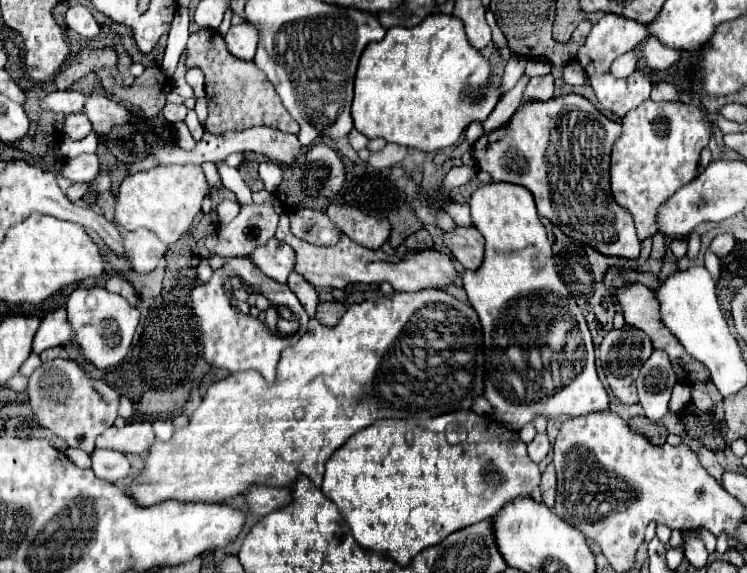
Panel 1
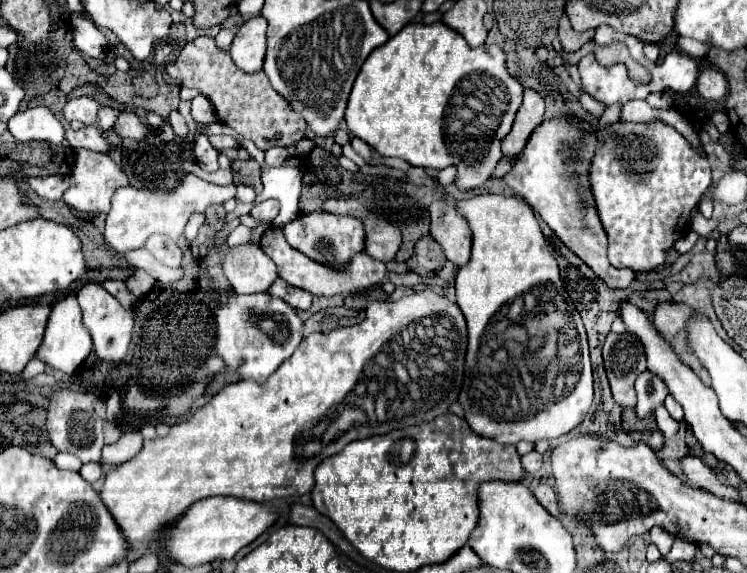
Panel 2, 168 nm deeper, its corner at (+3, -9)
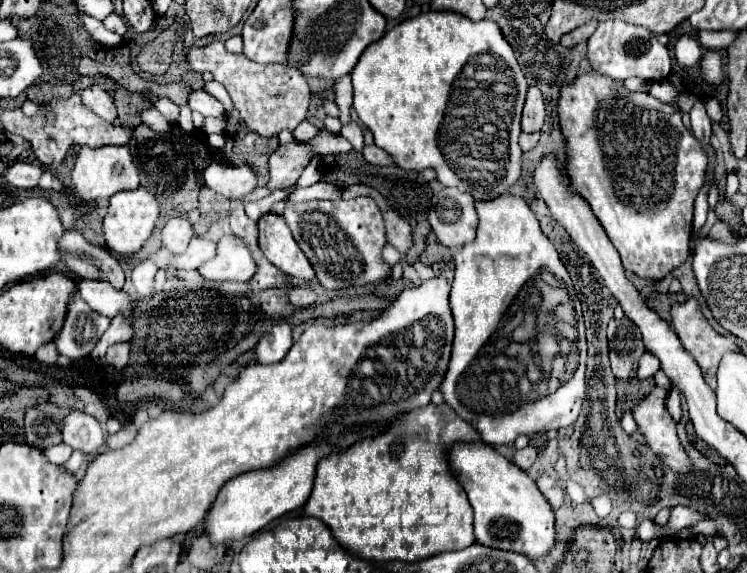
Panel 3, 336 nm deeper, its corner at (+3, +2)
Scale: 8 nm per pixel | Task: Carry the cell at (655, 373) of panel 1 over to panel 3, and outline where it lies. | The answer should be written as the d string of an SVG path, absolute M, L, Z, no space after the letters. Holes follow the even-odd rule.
M648 352L642 356L640 360L640 366L638 366L638 372L636 372L636 378L638 380L648 380L648 378L654 378L654 374L660 370L660 362L654 358L654 356L648 356Z

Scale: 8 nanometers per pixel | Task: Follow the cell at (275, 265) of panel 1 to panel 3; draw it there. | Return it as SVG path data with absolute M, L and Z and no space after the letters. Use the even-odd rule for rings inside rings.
M224 236L218 242L218 252L204 264L202 274L208 280L236 280L246 282L258 270L252 250L240 236Z

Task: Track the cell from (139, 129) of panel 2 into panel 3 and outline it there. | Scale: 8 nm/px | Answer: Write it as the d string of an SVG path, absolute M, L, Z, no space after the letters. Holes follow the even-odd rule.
M154 106L148 108L148 110L142 110L142 112L140 112L140 120L142 120L142 124L146 124L148 128L152 128L154 132L168 132L170 126L172 126Z

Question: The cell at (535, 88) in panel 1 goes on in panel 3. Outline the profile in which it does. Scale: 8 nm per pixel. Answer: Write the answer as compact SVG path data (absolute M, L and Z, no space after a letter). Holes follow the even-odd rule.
M530 86L522 112L522 132L538 132L544 124L544 116L546 110L544 110L542 92L536 86Z

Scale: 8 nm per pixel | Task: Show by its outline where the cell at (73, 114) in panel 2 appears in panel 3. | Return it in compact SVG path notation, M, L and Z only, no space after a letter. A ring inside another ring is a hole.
M88 86L88 88L80 90L80 98L82 98L82 102L84 102L86 108L90 108L94 114L98 114L100 118L104 118L106 122L114 122L116 120L114 100L100 86Z

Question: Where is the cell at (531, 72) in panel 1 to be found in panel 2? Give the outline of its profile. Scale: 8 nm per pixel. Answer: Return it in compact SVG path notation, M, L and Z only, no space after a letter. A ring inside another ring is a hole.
M410 23L398 35L376 47L364 61L346 107L348 129L374 147L382 157L398 157L412 167L444 169L456 165L460 189L482 187L502 159L500 143L512 129L514 115L522 103L524 87L508 73L502 45L468 47L466 39L444 23Z

